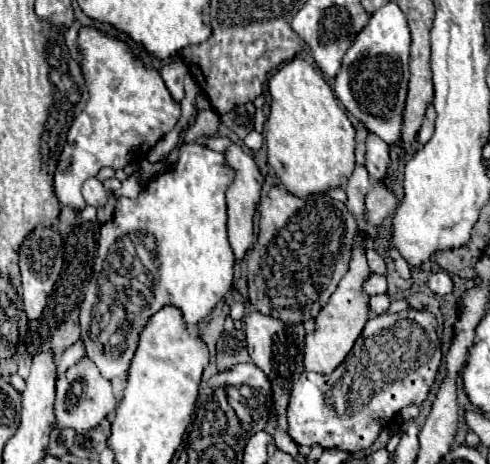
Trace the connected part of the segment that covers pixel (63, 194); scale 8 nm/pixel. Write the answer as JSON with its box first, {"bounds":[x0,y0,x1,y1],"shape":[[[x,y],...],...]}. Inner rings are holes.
{"bounds":[52,27,180,211],"shape":[[[80,27],[78,49],[82,55],[80,69],[90,97],[86,109],[70,125],[52,183],[60,205],[68,205],[74,211],[86,207],[80,187],[88,177],[94,177],[102,167],[122,169],[146,159],[148,151],[180,119],[180,103],[172,99],[160,71],[142,63],[126,41],[106,35],[96,27]]]}

